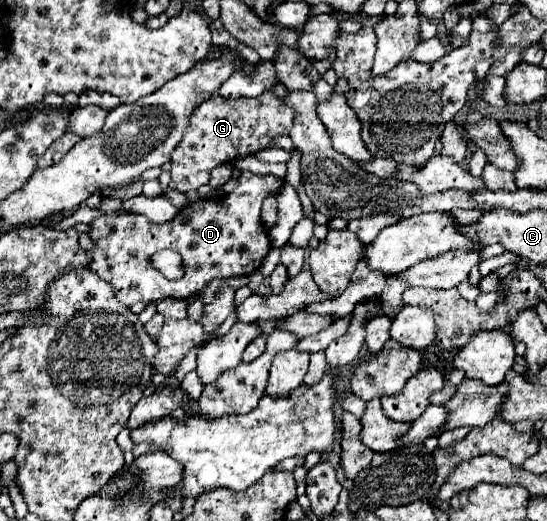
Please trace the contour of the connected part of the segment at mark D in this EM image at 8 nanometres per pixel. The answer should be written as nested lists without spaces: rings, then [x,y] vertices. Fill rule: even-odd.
[[[244,171],[238,179],[238,185],[232,193],[216,197],[216,199],[198,199],[194,203],[188,203],[180,213],[166,223],[150,223],[144,215],[126,213],[120,217],[100,217],[90,223],[90,237],[96,243],[96,251],[88,251],[88,257],[92,259],[90,269],[94,273],[112,283],[114,293],[118,301],[126,307],[132,307],[138,301],[144,303],[156,303],[158,299],[190,299],[198,295],[212,279],[226,279],[226,277],[240,277],[240,275],[252,275],[258,271],[270,253],[270,237],[260,221],[260,207],[266,197],[270,197],[274,191],[280,191],[284,187],[284,179],[274,175],[254,175],[250,171]],[[160,249],[172,249],[180,253],[184,263],[184,277],[178,281],[168,281],[160,271],[156,271],[150,265],[150,255],[154,255]]]

